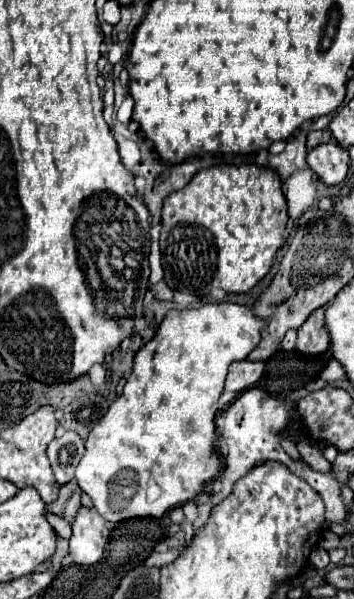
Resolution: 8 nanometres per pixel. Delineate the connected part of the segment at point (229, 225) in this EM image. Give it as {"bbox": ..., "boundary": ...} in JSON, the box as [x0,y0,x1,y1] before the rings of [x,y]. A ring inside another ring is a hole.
{"bbox":[160,164,286,296],"boundary":[[[222,164],[200,170],[182,190],[164,200],[160,252],[166,284],[198,296],[210,294],[212,288],[234,294],[252,290],[284,244],[286,208],[282,182],[270,168]]]}

